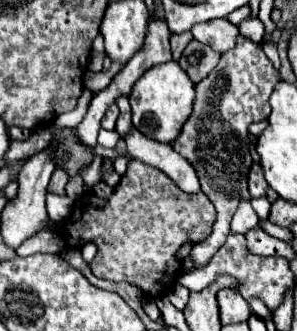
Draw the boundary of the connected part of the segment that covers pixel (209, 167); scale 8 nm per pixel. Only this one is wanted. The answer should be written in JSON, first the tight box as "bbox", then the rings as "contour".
{"bbox":[171,36,279,268],"contour":[[[239,36],[237,46],[229,54],[221,56],[219,64],[209,72],[207,78],[203,78],[199,84],[195,84],[197,94],[195,94],[195,102],[193,102],[193,112],[187,118],[185,126],[181,128],[181,134],[171,144],[173,150],[179,152],[183,158],[187,158],[189,164],[195,168],[195,172],[199,176],[199,182],[201,182],[203,194],[217,208],[217,222],[213,226],[211,236],[205,242],[195,244],[191,248],[191,252],[189,252],[189,258],[193,260],[195,268],[205,268],[209,264],[213,254],[225,244],[225,238],[229,234],[229,222],[231,222],[231,216],[237,210],[239,202],[251,198],[249,190],[245,186],[245,174],[249,174],[249,166],[253,164],[251,156],[249,156],[249,132],[247,132],[247,126],[251,122],[267,120],[269,110],[271,110],[271,106],[267,102],[267,96],[269,96],[269,92],[273,92],[273,86],[277,82],[279,82],[279,74],[277,74],[275,66],[271,64],[271,60],[263,54],[261,46],[247,40],[247,38],[243,38],[243,36]]]}

